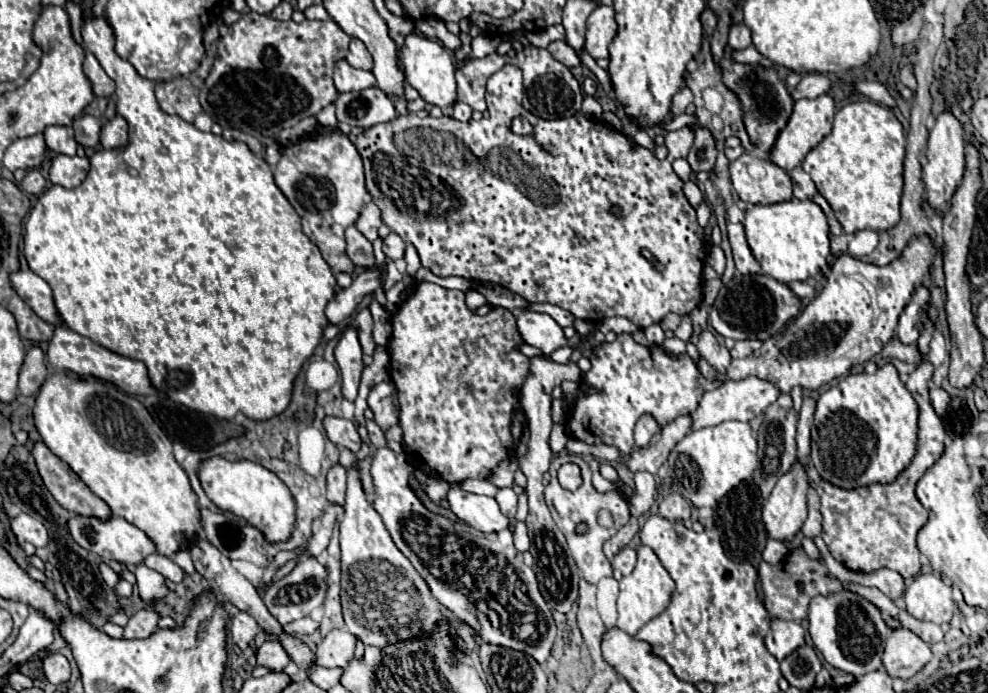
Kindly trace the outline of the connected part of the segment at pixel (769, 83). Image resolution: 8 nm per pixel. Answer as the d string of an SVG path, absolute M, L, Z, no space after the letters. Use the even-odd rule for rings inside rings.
M733 63L733 71L723 71L723 83L737 93L737 97L743 103L743 119L747 133L751 137L751 143L761 147L763 151L771 151L779 131L787 125L787 119L793 111L793 99L785 87L785 83L779 79L775 69L761 69L757 65L743 65Z

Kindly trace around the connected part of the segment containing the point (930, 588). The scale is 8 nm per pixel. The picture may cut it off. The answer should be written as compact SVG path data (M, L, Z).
M917 575L905 589L905 605L909 615L919 621L943 625L953 617L951 587L935 575Z

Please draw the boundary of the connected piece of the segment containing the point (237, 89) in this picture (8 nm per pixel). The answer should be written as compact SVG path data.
M247 11L239 21L235 21L233 25L229 25L229 33L225 37L219 39L219 55L213 63L213 69L209 73L209 77L205 79L205 87L209 89L209 95L207 95L207 113L223 127L223 129L239 129L243 133L249 133L249 135L263 135L263 137L277 137L281 133L281 129L287 129L287 127L293 127L295 123L299 123L301 119L305 117L311 117L311 115L317 115L323 107L327 107L329 103L333 103L337 99L337 89L333 85L333 67L335 67L335 61L341 61L347 57L347 49L349 49L349 41L351 37L333 21L333 19L327 19L327 21L301 21L301 23L295 23L293 19L289 21L277 21L277 19L271 19L267 15L259 15L259 13L251 13Z

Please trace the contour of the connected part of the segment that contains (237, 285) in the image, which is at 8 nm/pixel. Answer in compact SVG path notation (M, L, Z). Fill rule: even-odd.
M85 17L81 25L81 35L85 47L97 57L101 67L117 85L117 111L127 119L127 123L131 123L129 145L123 149L97 151L95 155L91 155L91 169L79 187L63 189L61 185L53 185L39 197L37 205L29 213L23 237L25 259L29 263L29 269L49 283L49 287L53 289L57 311L69 329L77 331L83 337L89 337L91 341L103 345L109 351L143 361L149 371L153 387L163 391L171 401L181 403L199 413L215 415L219 419L233 419L237 413L243 413L249 419L273 419L275 415L287 409L293 393L293 381L301 371L303 363L313 355L315 347L323 337L325 327L329 325L325 317L325 307L331 299L335 299L337 281L329 265L321 257L317 245L311 243L301 231L301 217L295 213L293 205L283 197L283 193L275 185L271 167L265 163L265 159L251 153L251 149L245 143L229 143L221 135L203 133L195 127L194 121L187 123L178 115L167 114L161 109L149 109L155 105L151 97L147 97L145 101L131 103L133 91L135 97L139 95L137 89L141 89L141 77L137 77L139 73L131 63L123 61L115 53L115 35L111 33L111 25L107 25L107 19ZM143 107L147 107L149 111L143 113Z

